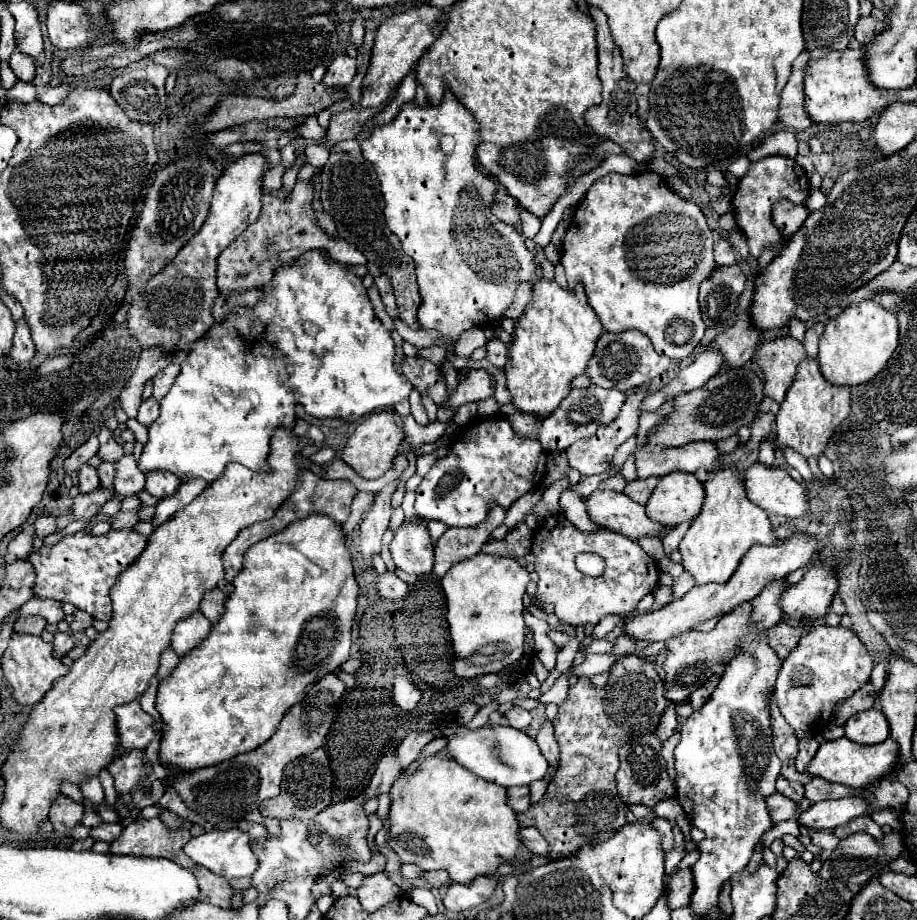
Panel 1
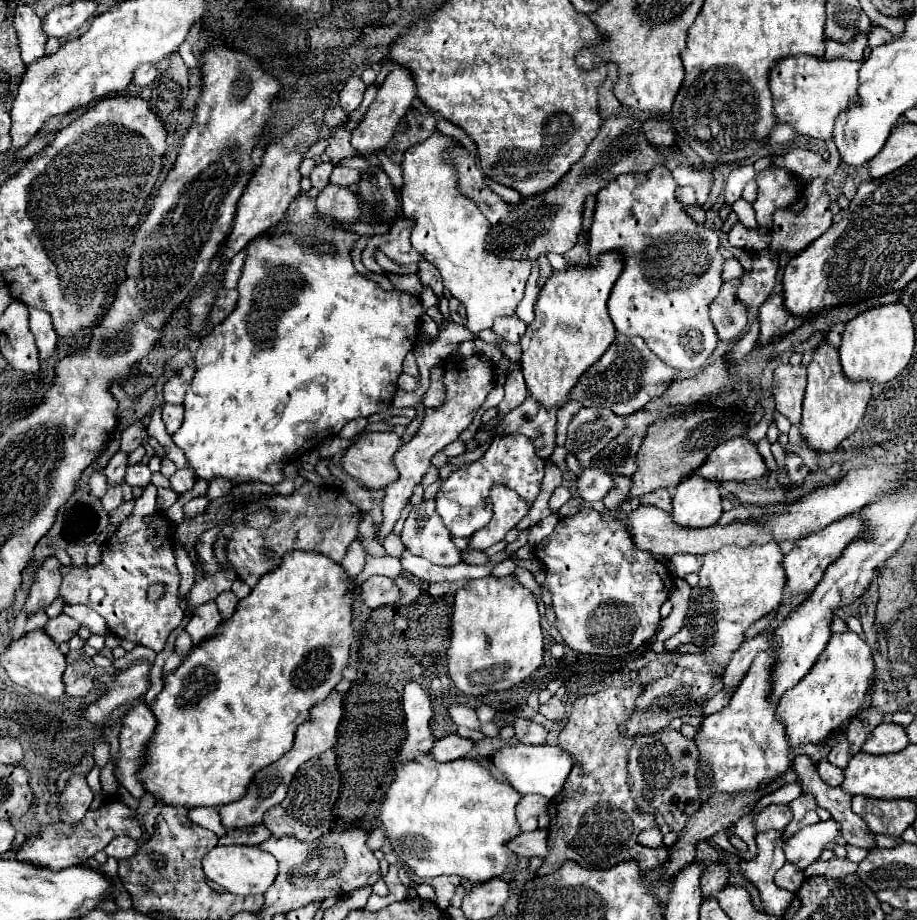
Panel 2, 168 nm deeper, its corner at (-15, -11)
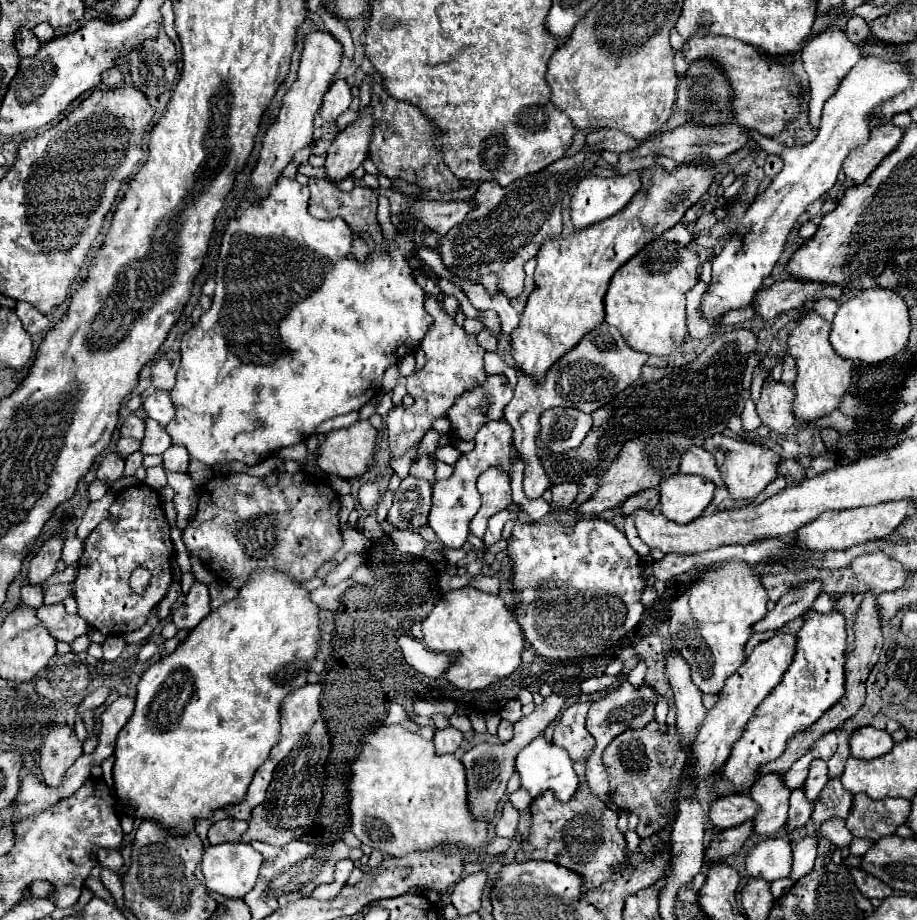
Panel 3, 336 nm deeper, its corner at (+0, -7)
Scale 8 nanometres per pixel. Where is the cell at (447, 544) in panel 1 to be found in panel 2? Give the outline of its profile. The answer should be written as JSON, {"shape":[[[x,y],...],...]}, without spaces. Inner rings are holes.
{"shape":[[[495,485],[491,489],[491,501],[493,501],[493,519],[487,527],[479,529],[469,539],[469,549],[489,549],[491,545],[505,539],[505,535],[527,515],[529,507],[521,497],[517,497],[515,491]]]}

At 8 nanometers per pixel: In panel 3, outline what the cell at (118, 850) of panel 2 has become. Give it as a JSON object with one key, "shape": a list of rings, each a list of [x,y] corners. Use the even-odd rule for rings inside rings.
{"shape":[[[100,849],[96,857],[98,857],[98,865],[100,867],[112,869],[114,873],[118,873],[120,867],[122,867],[122,855],[116,849]]]}

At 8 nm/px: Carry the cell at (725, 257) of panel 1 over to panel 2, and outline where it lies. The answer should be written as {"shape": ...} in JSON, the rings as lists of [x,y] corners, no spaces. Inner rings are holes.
{"shape":[[[731,257],[723,263],[723,281],[729,281],[729,279],[741,277],[741,275],[743,275],[743,267],[735,257]]]}

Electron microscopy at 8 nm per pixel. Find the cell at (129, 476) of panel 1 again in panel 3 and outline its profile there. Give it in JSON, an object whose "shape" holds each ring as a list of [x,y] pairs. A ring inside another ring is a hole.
{"shape":[[[144,483],[120,491],[110,507],[110,515],[120,517],[120,521],[102,521],[84,541],[84,553],[74,581],[74,599],[78,603],[78,615],[84,617],[90,627],[102,635],[124,635],[140,629],[150,611],[166,597],[172,585],[170,557],[174,553],[174,543],[160,495]],[[136,567],[148,567],[152,571],[144,593],[134,593],[130,587],[130,573]]]}

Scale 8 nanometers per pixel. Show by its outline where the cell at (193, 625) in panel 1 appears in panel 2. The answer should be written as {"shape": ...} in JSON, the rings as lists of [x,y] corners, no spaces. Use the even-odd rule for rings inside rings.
{"shape":[[[209,601],[195,609],[195,615],[187,623],[185,631],[191,635],[193,645],[201,645],[205,639],[215,635],[219,623],[221,623],[221,615],[217,611],[217,605],[215,605],[215,601]]]}

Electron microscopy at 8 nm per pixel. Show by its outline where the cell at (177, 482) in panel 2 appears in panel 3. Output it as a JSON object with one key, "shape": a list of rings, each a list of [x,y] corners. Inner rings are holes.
{"shape":[[[170,445],[164,453],[164,467],[170,469],[170,471],[178,471],[178,473],[186,473],[188,471],[188,463],[190,463],[190,457],[188,457],[188,451],[184,449],[184,445]]]}

